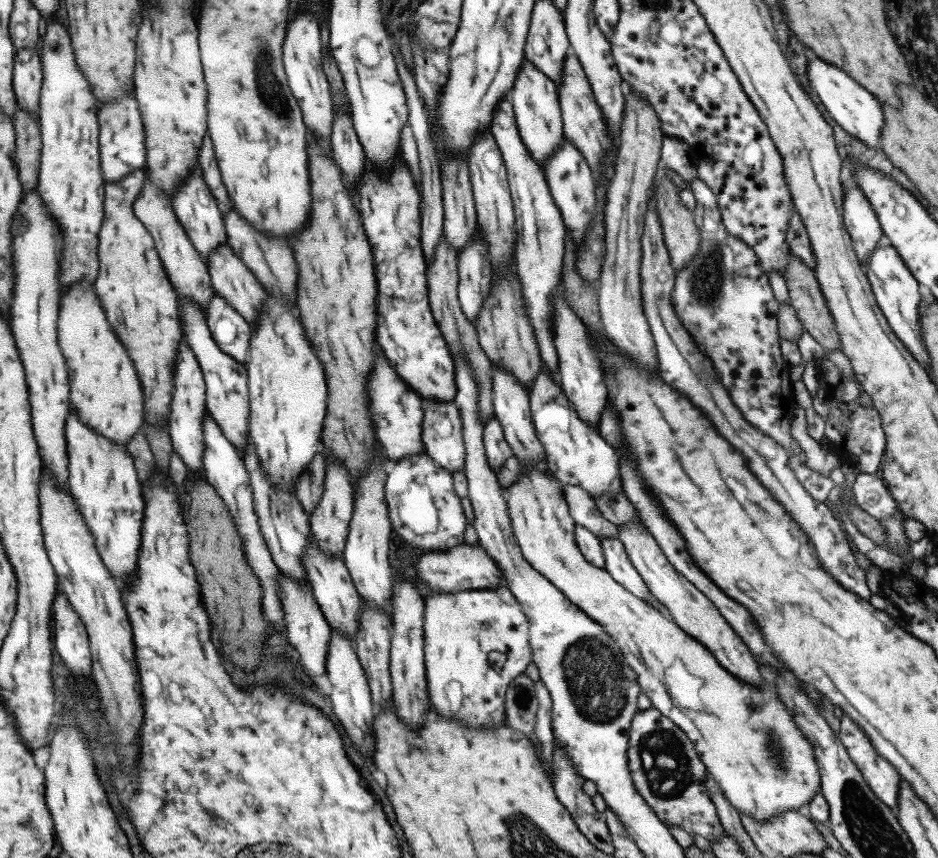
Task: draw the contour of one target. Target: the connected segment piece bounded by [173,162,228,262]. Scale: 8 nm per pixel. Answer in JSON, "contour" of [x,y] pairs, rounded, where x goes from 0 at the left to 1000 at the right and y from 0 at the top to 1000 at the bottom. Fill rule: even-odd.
{"contour":[[[213,189],[207,196],[205,204],[191,216],[188,231],[184,231],[184,242],[191,253],[192,260],[196,262],[200,270],[201,277],[209,286],[209,290],[213,294],[215,302],[221,305],[222,301],[228,296],[228,291],[243,284],[243,268],[240,261],[240,252],[233,242],[231,232],[225,225],[223,216],[219,213],[217,200]]]}

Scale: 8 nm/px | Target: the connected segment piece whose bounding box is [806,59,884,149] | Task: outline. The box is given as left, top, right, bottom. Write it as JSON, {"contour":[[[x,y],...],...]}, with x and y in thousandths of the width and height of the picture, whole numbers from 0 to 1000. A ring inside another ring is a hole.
{"contour":[[[860,69],[860,93],[862,100],[871,110],[873,119],[877,121],[880,128],[886,134],[888,140],[903,156],[917,163],[926,172],[937,172],[938,154],[942,146],[942,135],[939,133],[938,121],[929,114],[926,107],[922,107],[919,100],[909,96],[905,89],[901,89],[897,82],[880,75],[875,70]]]}

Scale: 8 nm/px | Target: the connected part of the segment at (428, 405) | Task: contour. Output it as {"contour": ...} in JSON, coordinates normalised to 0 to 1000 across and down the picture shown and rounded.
{"contour":[[[450,464],[452,479],[450,487],[450,513],[454,530],[477,550],[495,549],[496,523],[491,503],[491,488],[485,471],[466,471],[456,464]]]}

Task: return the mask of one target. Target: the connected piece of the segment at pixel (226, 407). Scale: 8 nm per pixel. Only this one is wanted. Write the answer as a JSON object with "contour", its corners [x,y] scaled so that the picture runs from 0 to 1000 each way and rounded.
{"contour":[[[196,347],[193,354],[193,375],[196,379],[197,392],[213,422],[220,443],[220,472],[224,484],[238,500],[248,520],[257,527],[264,520],[264,507],[267,506],[267,493],[269,485],[267,450],[264,431],[261,424],[257,424],[230,400],[217,359],[207,352],[205,347]]]}

